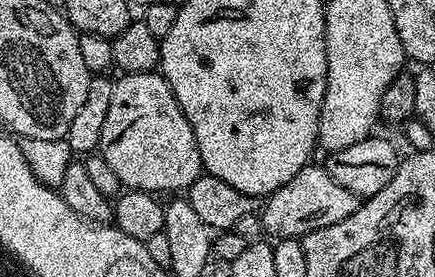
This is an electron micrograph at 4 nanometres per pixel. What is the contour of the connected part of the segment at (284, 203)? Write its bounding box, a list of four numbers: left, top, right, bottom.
[260,164,359,239]

